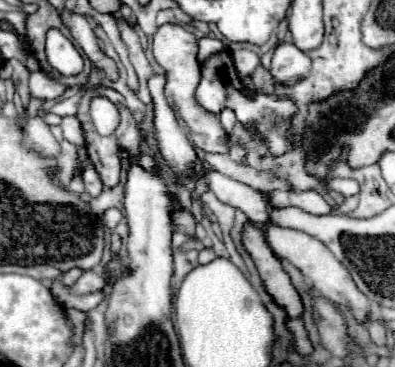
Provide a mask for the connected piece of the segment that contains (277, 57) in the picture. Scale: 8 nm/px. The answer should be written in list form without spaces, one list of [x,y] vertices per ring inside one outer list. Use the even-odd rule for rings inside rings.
[[[280,43],[274,51],[270,71],[276,79],[276,83],[292,85],[300,77],[306,77],[310,73],[312,59],[306,51],[298,49],[294,43]]]

